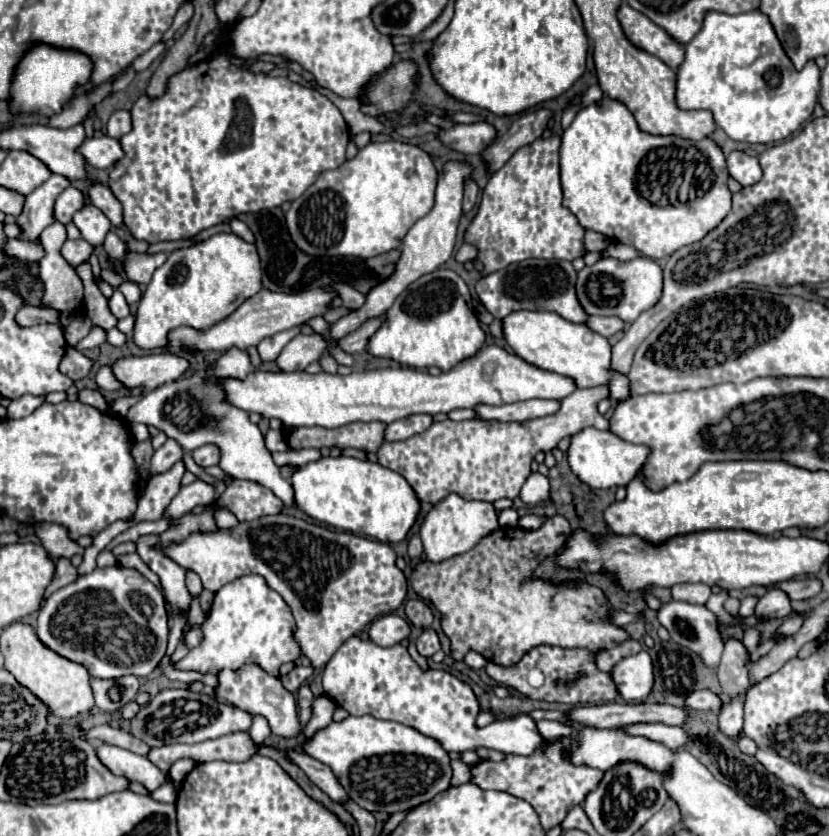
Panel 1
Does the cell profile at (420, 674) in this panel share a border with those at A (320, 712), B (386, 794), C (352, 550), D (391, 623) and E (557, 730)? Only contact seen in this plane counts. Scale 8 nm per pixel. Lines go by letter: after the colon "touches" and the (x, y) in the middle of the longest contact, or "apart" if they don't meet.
A: touches (330, 698)
B: touches (404, 724)
C: touches (338, 649)
D: touches (384, 646)
E: touches (542, 735)

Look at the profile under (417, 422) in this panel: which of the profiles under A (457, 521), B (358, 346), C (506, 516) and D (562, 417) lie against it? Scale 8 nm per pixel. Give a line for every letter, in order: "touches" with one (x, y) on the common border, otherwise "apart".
A: apart
B: apart
C: apart
D: touches (411, 436)

